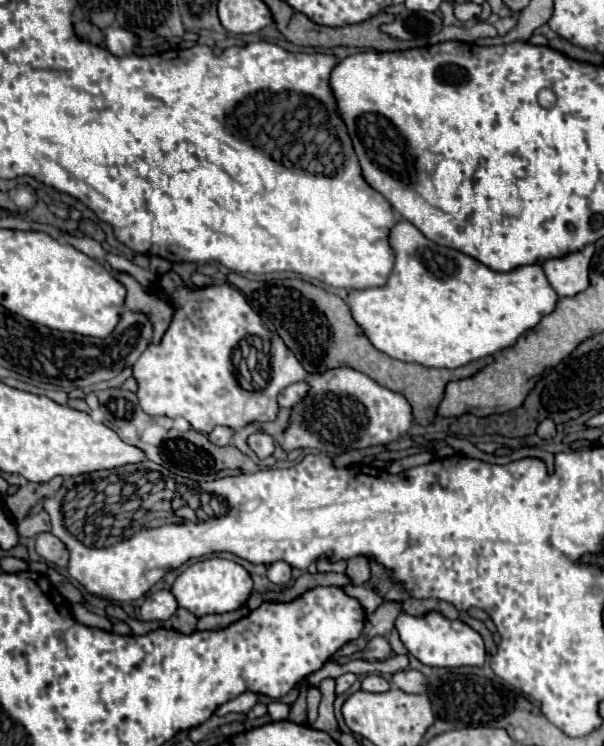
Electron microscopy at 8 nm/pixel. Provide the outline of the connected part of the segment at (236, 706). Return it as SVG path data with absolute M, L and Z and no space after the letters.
M248 691L248 693L242 693L240 697L224 703L222 707L218 707L216 715L220 717L228 715L228 713L244 713L246 715L254 705L256 705L256 695Z

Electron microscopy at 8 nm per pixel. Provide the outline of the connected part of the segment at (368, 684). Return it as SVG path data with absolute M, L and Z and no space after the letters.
M368 675L362 681L362 689L364 691L374 691L374 693L384 693L384 691L390 689L390 683L382 675Z

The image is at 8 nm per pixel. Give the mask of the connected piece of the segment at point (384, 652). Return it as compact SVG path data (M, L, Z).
M374 637L374 639L370 639L368 645L366 645L366 649L360 651L360 657L362 659L368 659L368 661L388 659L390 655L392 655L392 647L386 641L386 637Z

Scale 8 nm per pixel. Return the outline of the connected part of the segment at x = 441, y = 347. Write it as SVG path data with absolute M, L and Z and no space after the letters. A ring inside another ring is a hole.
M398 221L390 229L388 243L396 257L388 281L382 287L350 289L346 303L370 343L394 359L420 363L426 367L456 369L468 361L494 355L500 349L514 345L526 329L532 329L546 313L554 311L558 295L550 287L540 263L498 273L460 251L436 245L408 221Z

